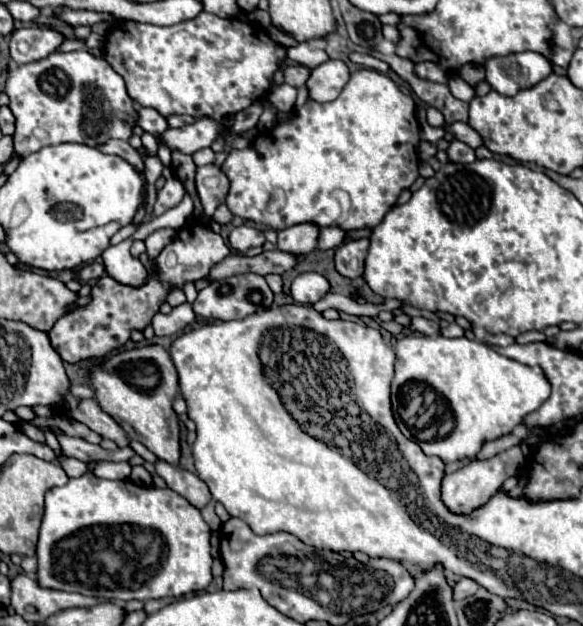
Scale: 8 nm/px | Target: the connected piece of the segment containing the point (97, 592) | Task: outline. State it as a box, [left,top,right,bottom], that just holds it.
[36,472,212,600]

